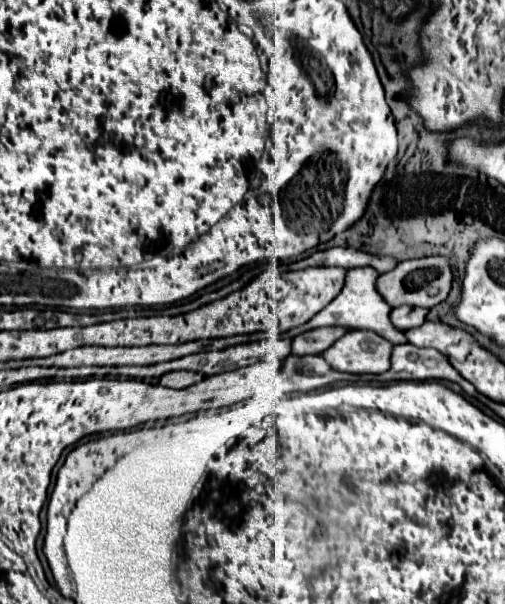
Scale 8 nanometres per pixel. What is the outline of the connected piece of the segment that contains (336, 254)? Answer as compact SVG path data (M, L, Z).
M330 248L324 252L316 252L306 258L306 268L312 266L340 266L340 268L356 268L356 266L374 266L380 272L388 272L394 268L396 260L376 258L366 252L358 252L354 248Z

